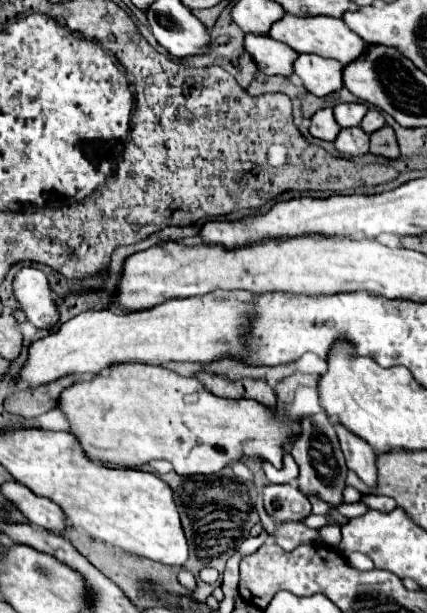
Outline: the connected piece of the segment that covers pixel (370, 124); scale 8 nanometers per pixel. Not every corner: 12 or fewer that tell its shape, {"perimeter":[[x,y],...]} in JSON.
{"perimeter":[[377,109],[363,117],[361,129],[373,133],[385,125],[381,111]]}

